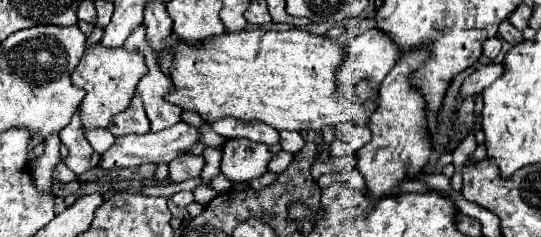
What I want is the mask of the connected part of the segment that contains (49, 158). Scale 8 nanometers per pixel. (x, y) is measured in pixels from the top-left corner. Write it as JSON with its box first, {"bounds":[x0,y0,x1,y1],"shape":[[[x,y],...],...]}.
{"bounds":[32,134,62,192],"shape":[[[52,134],[46,140],[46,152],[38,158],[36,166],[32,168],[32,178],[34,178],[34,184],[38,186],[38,190],[48,192],[52,186],[52,168],[60,160],[60,152],[58,152],[60,144],[62,142],[60,142],[58,134]]]}

